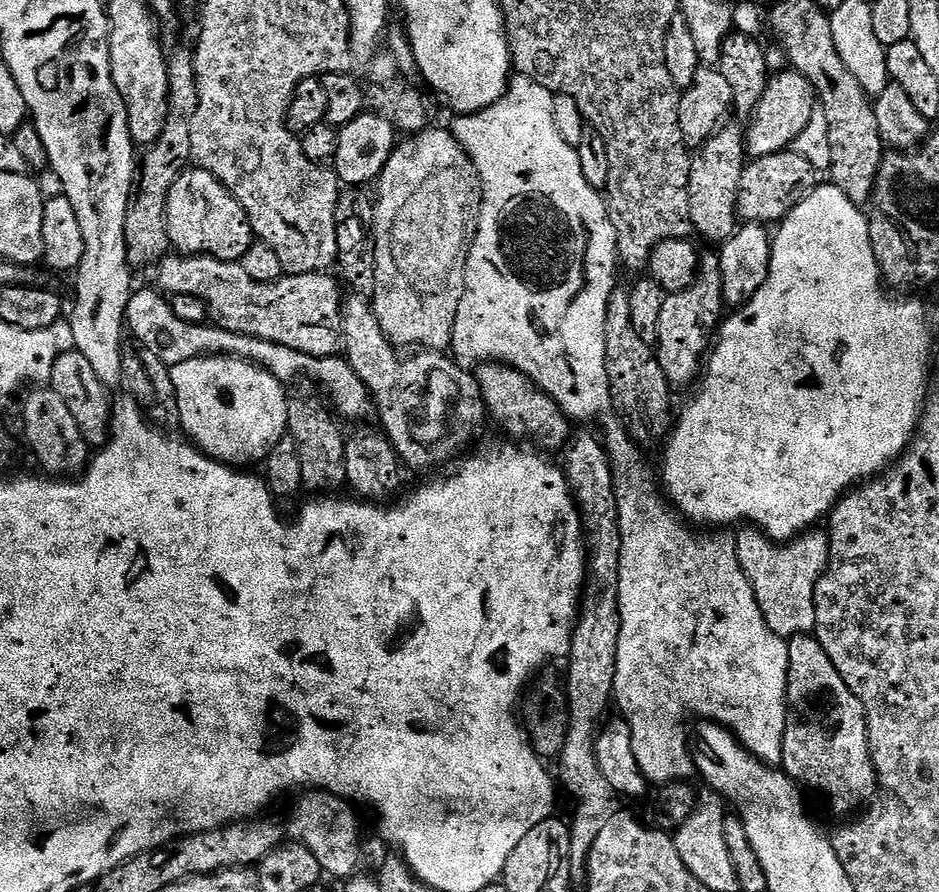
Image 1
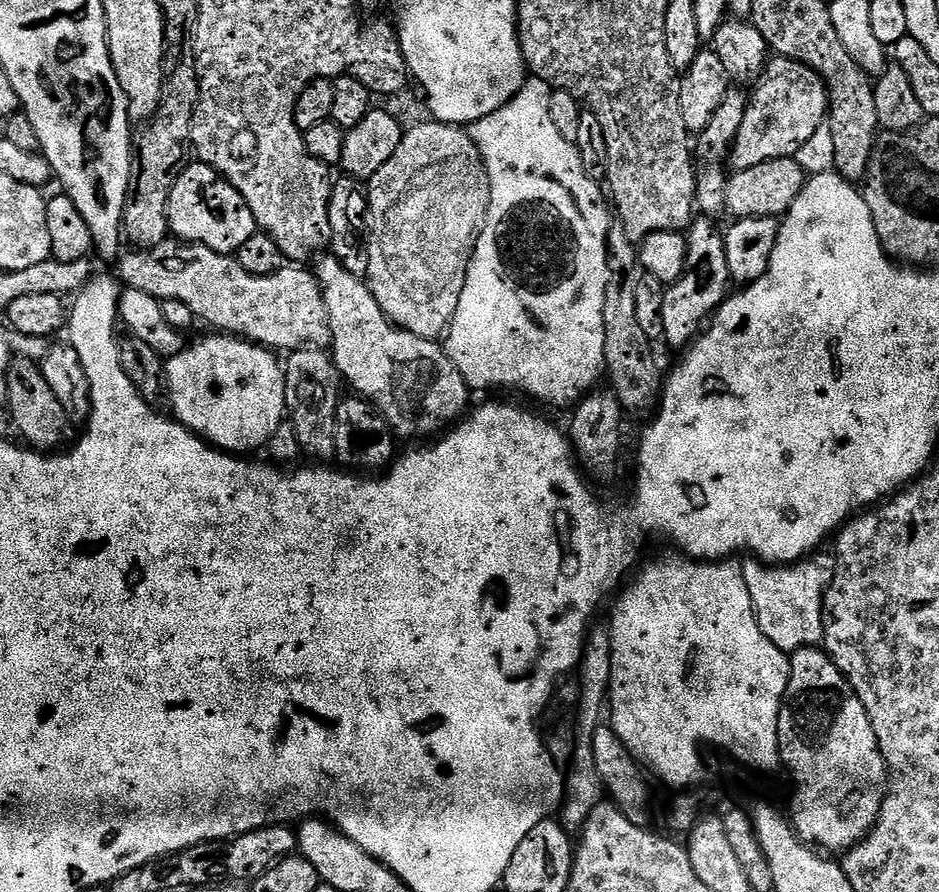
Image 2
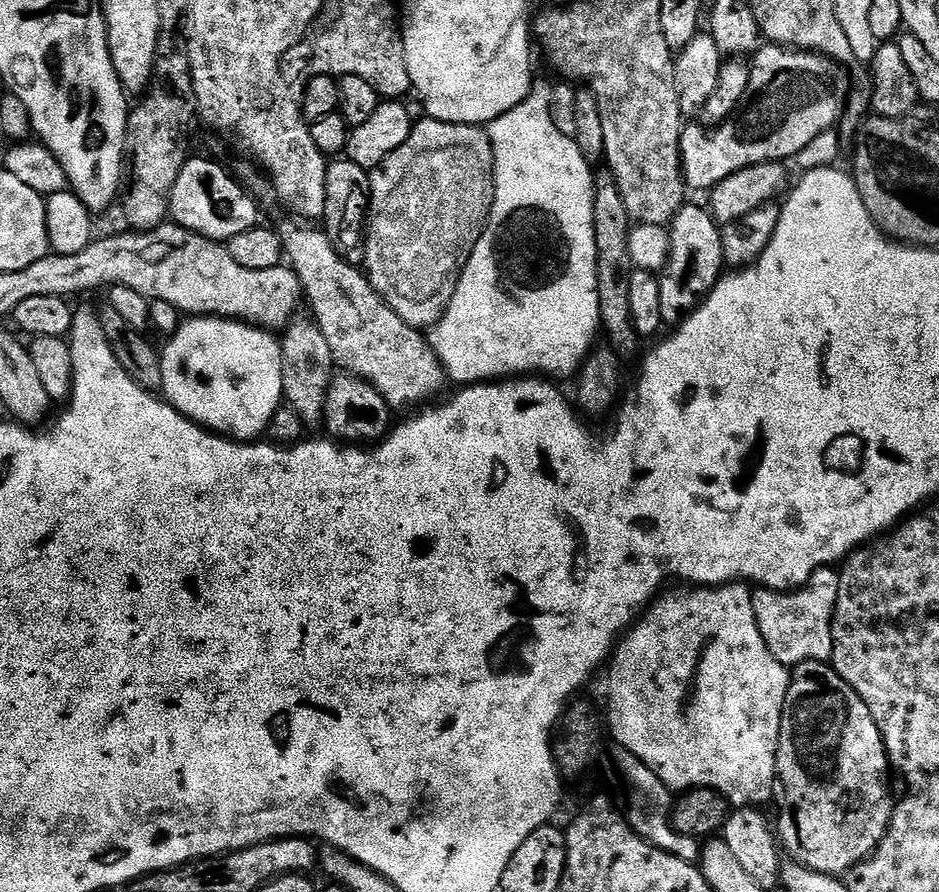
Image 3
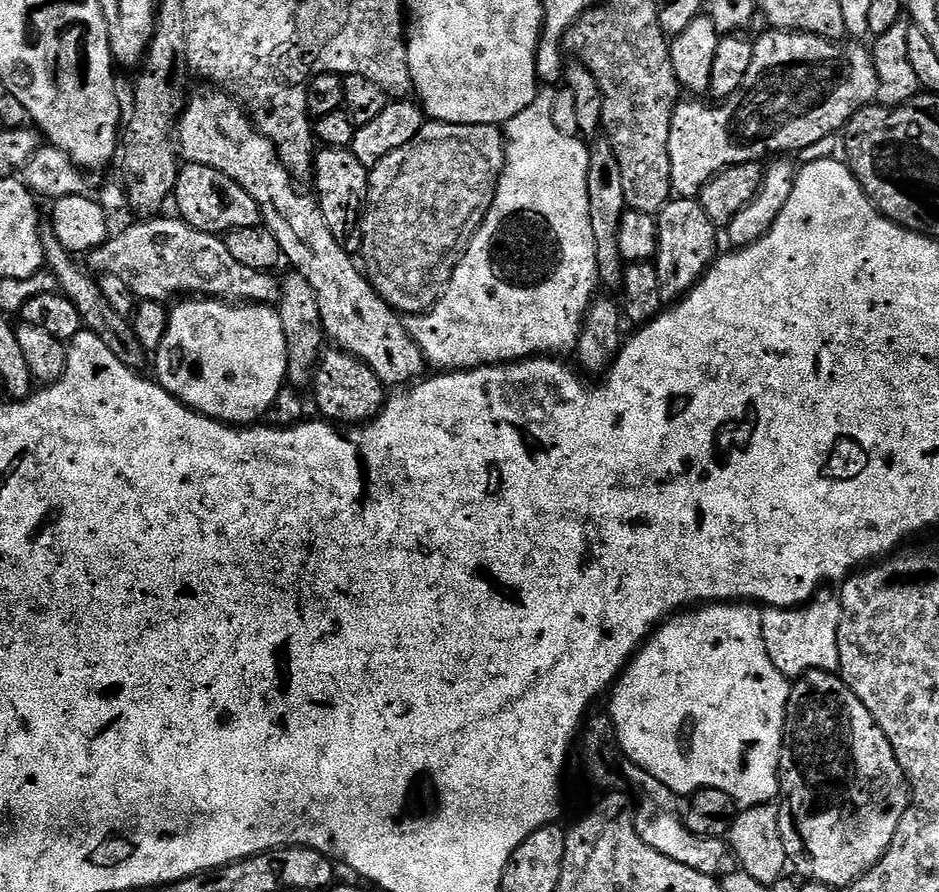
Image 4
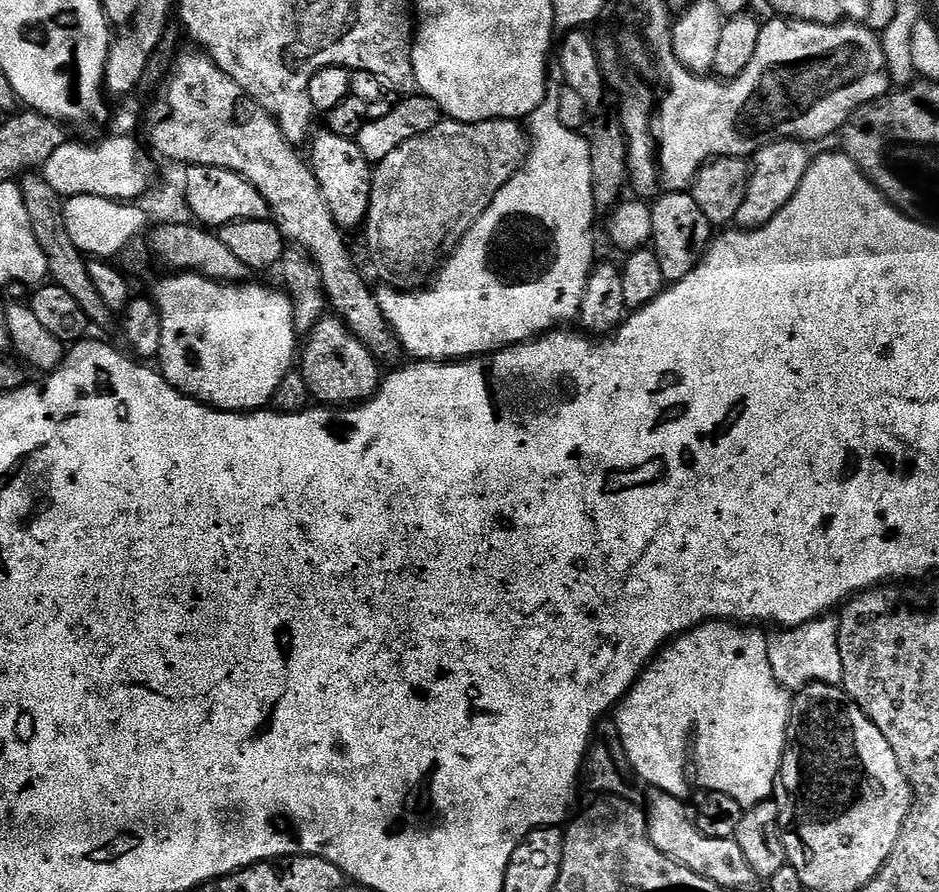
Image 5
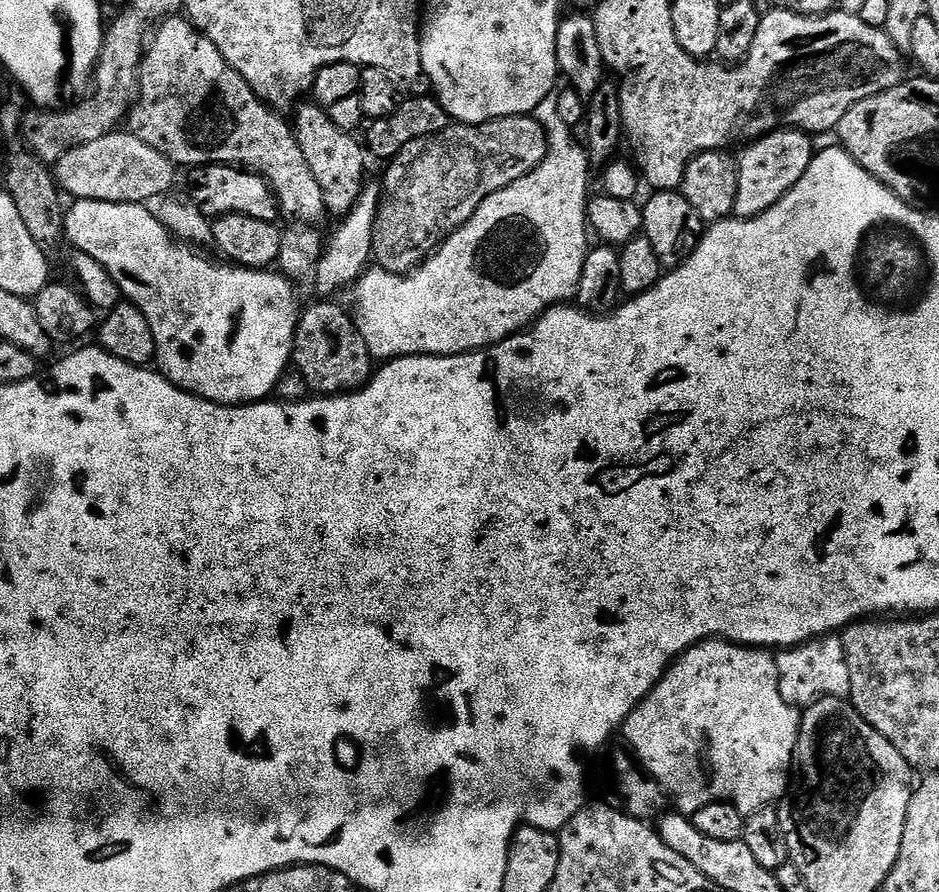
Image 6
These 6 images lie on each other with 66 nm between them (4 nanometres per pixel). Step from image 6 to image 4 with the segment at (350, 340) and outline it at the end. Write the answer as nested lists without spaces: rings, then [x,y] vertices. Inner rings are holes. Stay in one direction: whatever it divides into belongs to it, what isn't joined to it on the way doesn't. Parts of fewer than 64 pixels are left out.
[[[332,346],[320,357],[316,375],[312,378],[310,392],[316,395],[316,408],[323,419],[341,426],[366,424],[384,408],[386,386],[358,358],[354,358],[339,346]],[[332,348],[332,349],[331,349]]]

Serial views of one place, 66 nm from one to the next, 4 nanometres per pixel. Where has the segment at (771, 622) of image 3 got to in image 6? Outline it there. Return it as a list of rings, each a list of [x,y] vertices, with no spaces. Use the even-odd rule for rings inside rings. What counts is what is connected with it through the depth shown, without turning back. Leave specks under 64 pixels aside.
[[[839,635],[821,636],[796,648],[785,648],[776,656],[778,666],[778,690],[786,703],[803,710],[816,700],[827,696],[851,697],[850,666],[846,666],[844,642]]]

